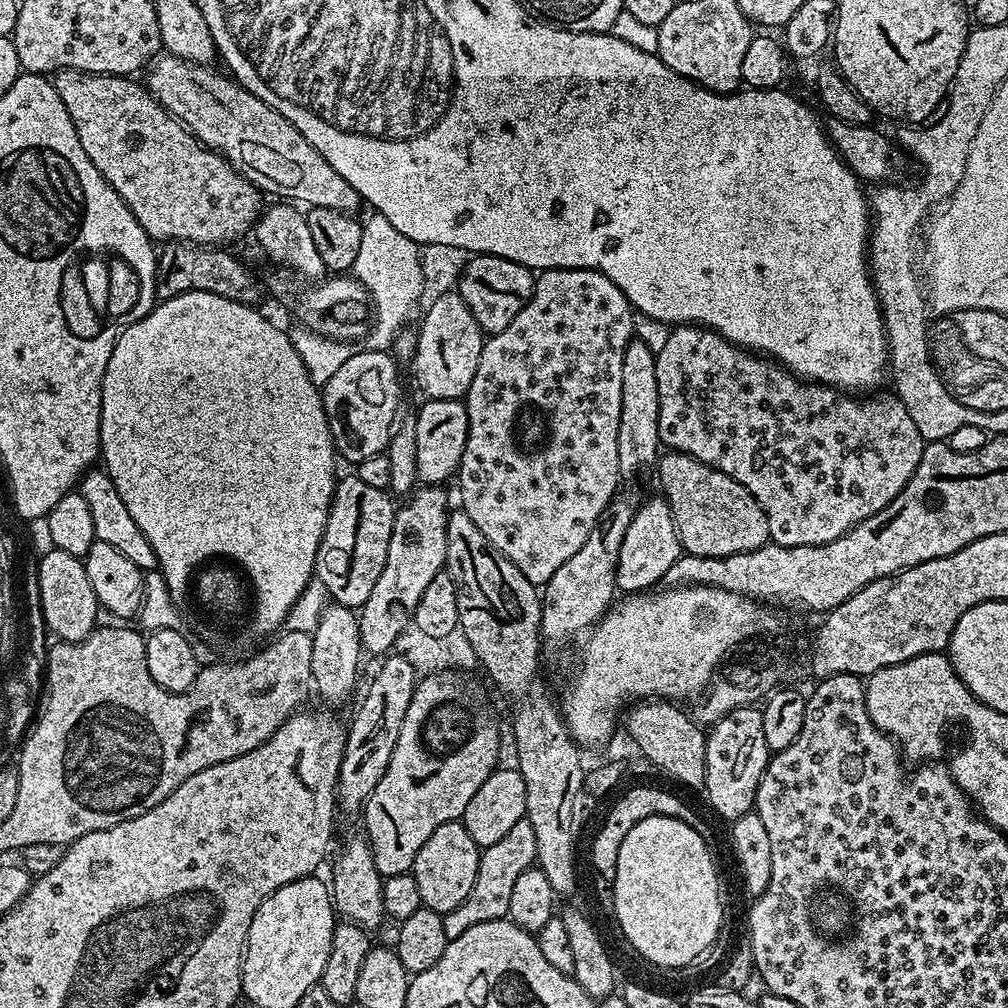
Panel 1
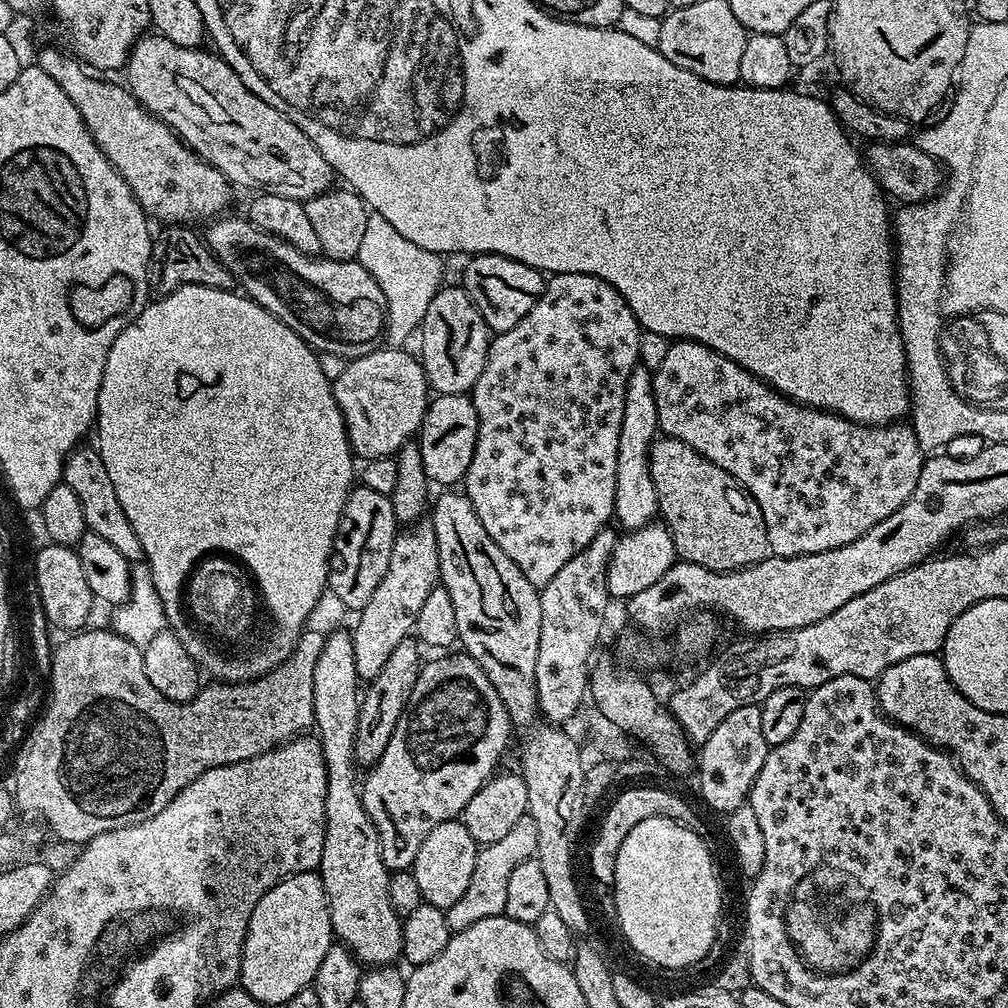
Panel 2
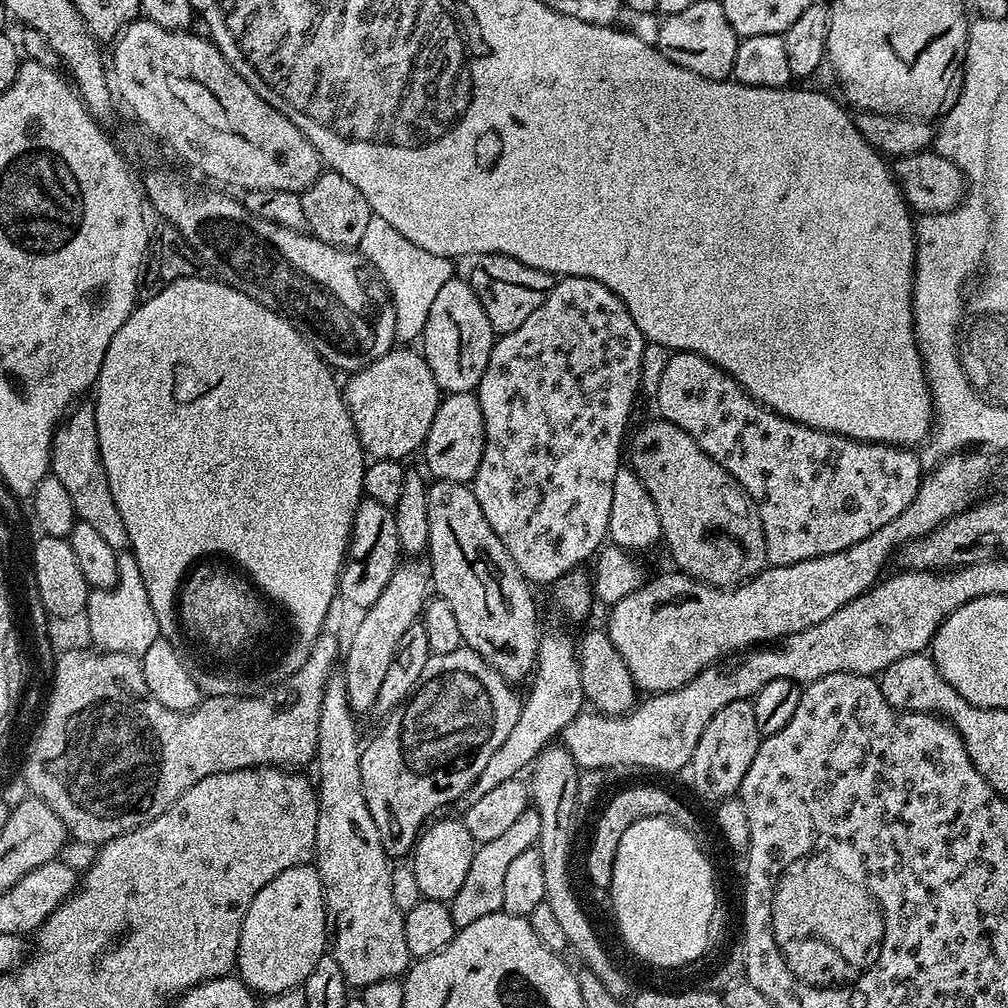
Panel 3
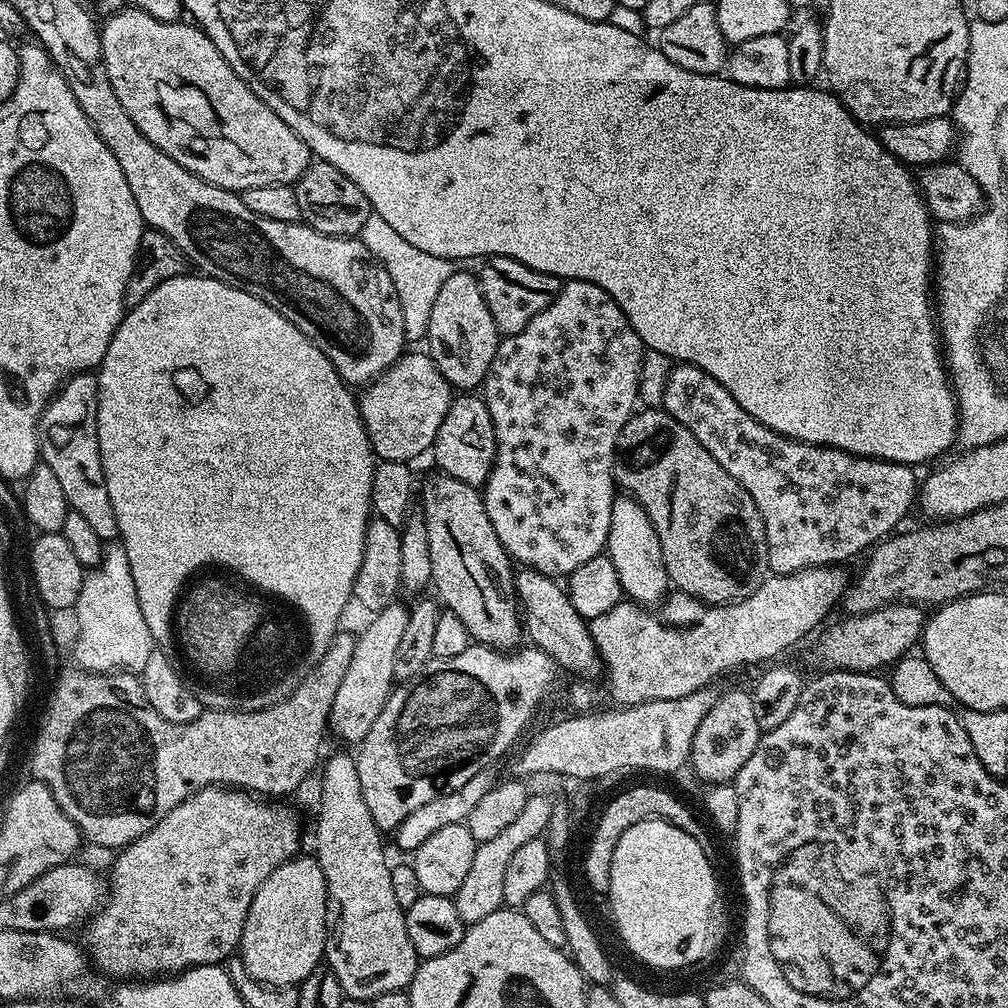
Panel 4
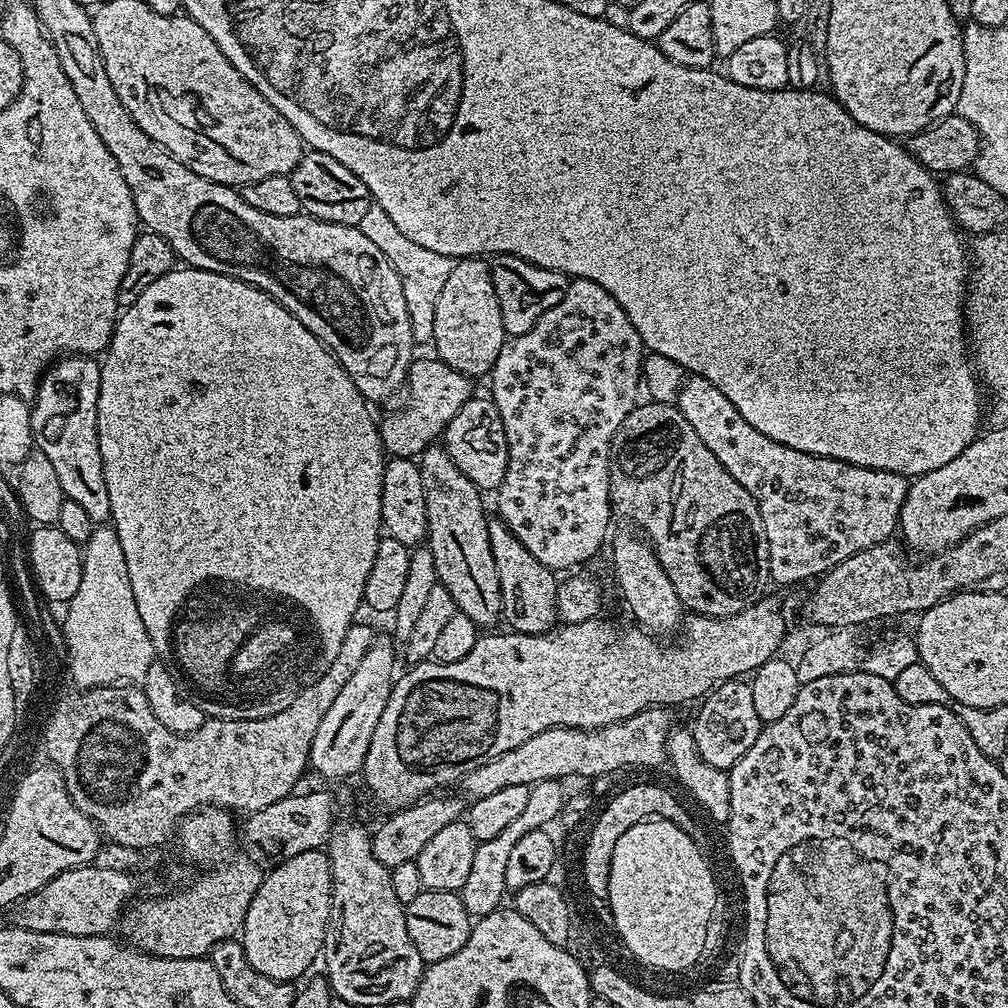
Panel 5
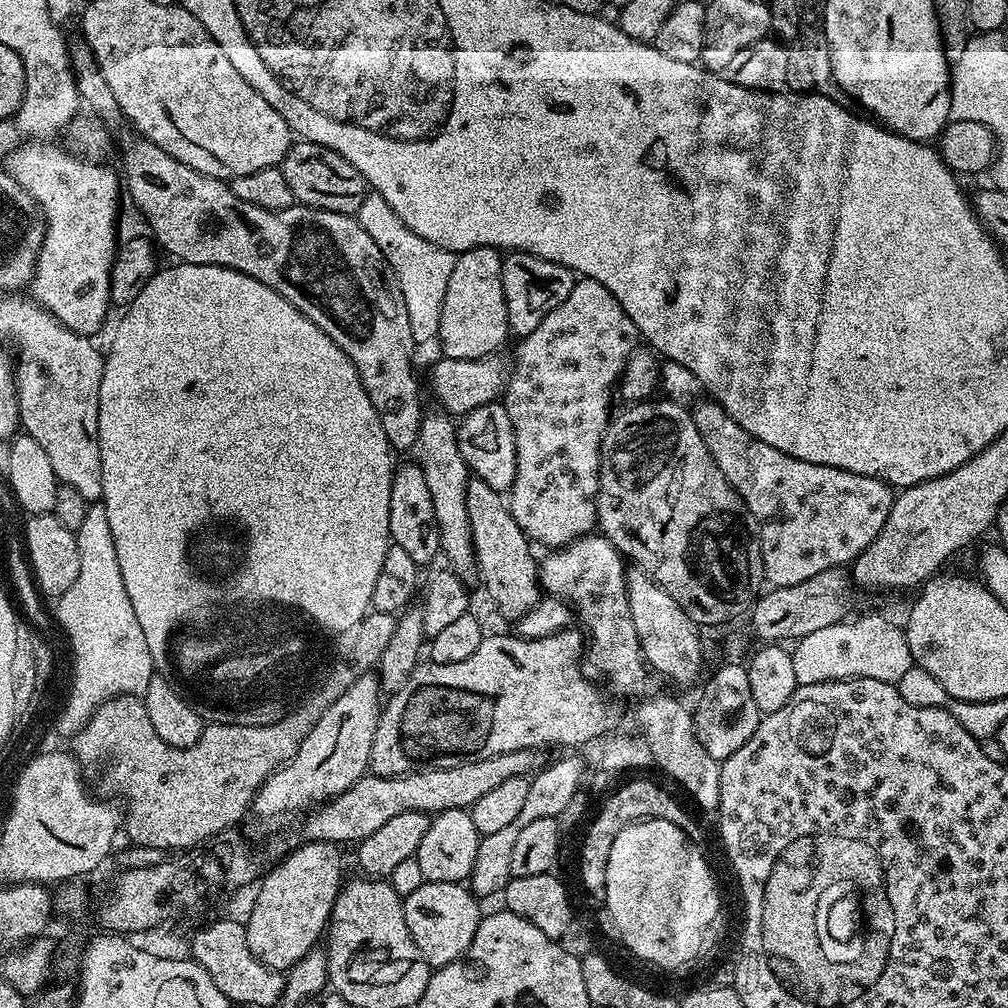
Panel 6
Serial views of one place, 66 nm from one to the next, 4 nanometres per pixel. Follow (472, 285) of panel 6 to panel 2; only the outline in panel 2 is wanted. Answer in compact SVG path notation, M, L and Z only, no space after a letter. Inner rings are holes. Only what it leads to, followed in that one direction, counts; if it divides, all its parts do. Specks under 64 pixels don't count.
M441 287L434 294L434 302L426 309L426 318L418 329L418 351L429 387L437 394L469 393L476 384L488 357L490 333L482 314L470 302L463 287Z

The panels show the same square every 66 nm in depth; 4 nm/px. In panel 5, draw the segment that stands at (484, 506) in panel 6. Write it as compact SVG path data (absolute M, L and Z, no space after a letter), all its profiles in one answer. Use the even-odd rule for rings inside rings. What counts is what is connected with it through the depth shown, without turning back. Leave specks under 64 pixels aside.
M499 518L488 520L490 550L493 551L494 566L497 567L498 586L501 587L501 613L503 623L513 632L522 634L534 634L542 636L551 633L558 624L558 576L553 569L542 566L526 546L514 538L514 534L504 525Z

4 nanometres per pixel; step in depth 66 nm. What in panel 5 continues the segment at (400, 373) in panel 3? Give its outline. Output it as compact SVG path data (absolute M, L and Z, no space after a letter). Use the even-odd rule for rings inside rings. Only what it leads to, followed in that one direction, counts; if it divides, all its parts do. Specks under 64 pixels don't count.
M437 358L431 360L413 359L412 365L408 368L408 379L406 381L406 393L408 397L404 400L404 405L397 412L392 412L383 421L379 421L380 441L384 444L384 451L389 457L419 457L424 449L435 445L441 439L444 427L466 406L468 400L473 399L472 392L473 381L469 377L459 373L458 370L452 369Z

